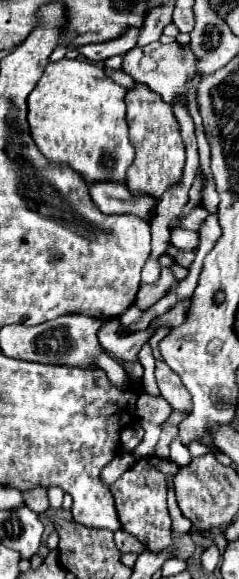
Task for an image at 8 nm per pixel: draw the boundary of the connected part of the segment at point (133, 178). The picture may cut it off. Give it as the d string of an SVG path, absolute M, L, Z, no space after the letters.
M135 84L133 90L125 96L127 104L127 124L129 124L129 138L137 150L133 164L127 170L127 188L135 196L147 196L161 200L163 192L181 182L183 166L185 166L185 146L179 134L179 124L173 116L171 104L165 104L159 94L151 92L147 86Z

